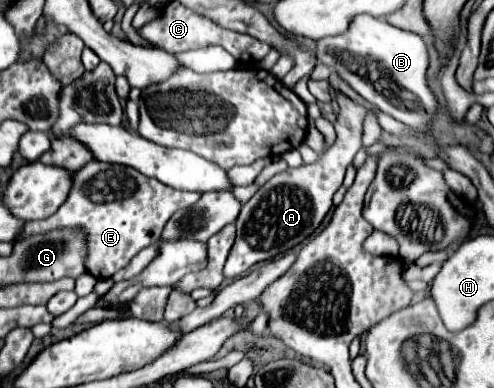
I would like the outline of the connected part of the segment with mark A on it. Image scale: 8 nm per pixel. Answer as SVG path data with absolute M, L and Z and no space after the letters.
M337 94L339 102L339 114L335 122L337 140L335 144L325 150L317 162L303 164L299 168L289 168L277 176L273 176L267 184L263 184L257 194L243 204L243 210L235 222L237 226L237 238L229 252L229 258L225 262L225 278L235 280L241 278L251 266L263 260L271 260L273 256L279 256L293 246L301 244L307 236L311 236L325 214L333 206L333 194L343 184L343 176L347 166L353 162L353 156L361 148L361 134L363 134L363 118L365 110L357 106L353 100L349 100L343 94Z

